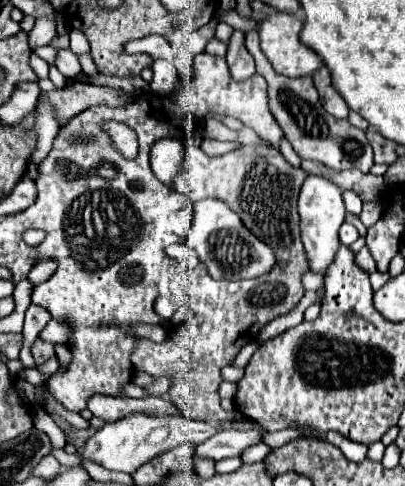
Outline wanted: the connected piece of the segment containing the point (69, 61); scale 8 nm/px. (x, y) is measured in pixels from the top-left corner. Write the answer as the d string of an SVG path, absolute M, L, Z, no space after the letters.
M57 49L55 65L57 65L57 69L59 69L65 77L71 77L71 79L75 79L75 75L81 71L79 59L77 59L77 55L75 55L71 49Z

